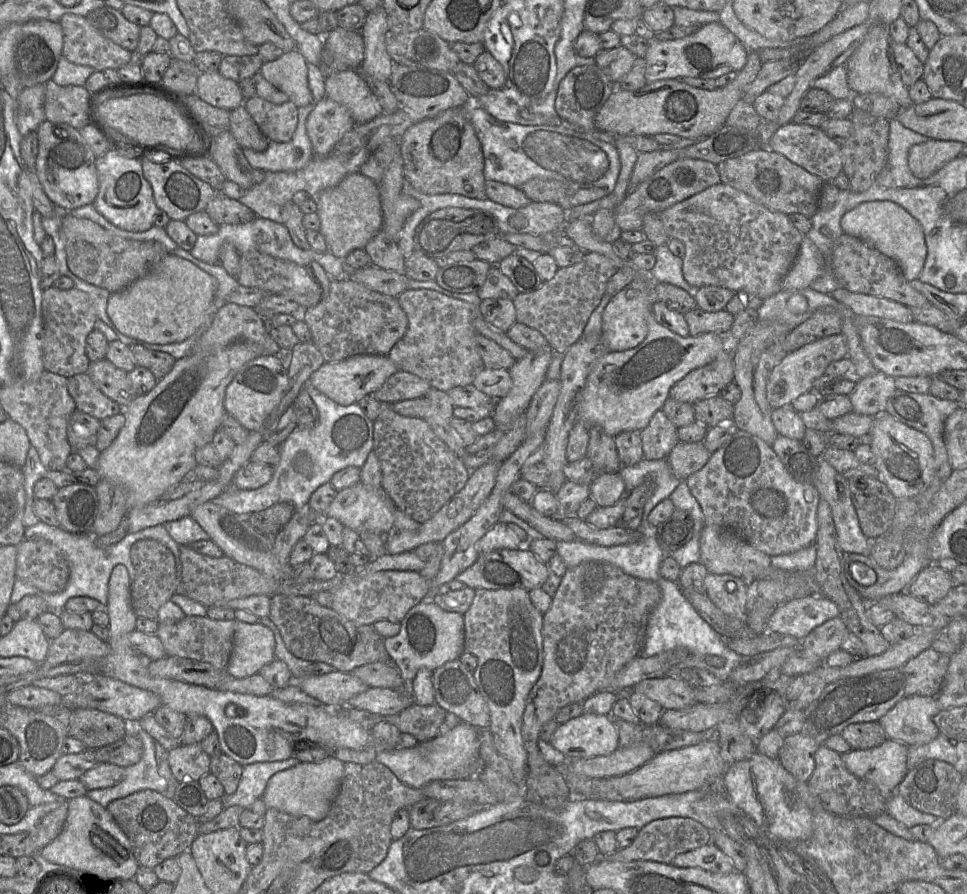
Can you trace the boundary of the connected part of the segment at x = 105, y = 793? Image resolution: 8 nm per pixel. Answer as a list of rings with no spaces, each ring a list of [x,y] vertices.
[[[136,724],[130,725],[129,732],[135,732],[143,743],[141,759],[136,764],[125,768],[124,777],[119,783],[108,788],[89,790],[85,795],[104,808],[113,800],[141,790],[153,790],[166,794],[168,789],[168,781],[158,773],[155,740]]]

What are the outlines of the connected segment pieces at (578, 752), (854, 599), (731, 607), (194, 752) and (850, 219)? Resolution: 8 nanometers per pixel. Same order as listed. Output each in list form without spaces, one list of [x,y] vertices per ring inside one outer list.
[[[583,713],[559,724],[551,745],[567,759],[594,758],[619,747],[619,735],[611,715]]]
[[[820,498],[817,509],[817,536],[815,540],[817,548],[814,575],[819,585],[821,596],[834,602],[838,608],[843,622],[852,634],[856,635],[865,646],[864,656],[875,656],[884,653],[889,647],[887,642],[867,616],[867,603],[859,593],[849,584],[844,576],[841,551],[837,544],[835,526],[831,514],[831,508],[824,499]]]
[[[707,573],[704,578],[704,592],[725,614],[744,620],[747,614],[748,582],[731,574]]]
[[[201,743],[179,745],[168,752],[169,766],[177,782],[186,779],[199,781],[201,777],[210,772],[210,756],[202,749]]]
[[[868,201],[847,211],[840,221],[843,233],[860,238],[869,245],[894,259],[910,282],[919,279],[923,270],[927,246],[923,229],[910,213],[892,201]]]

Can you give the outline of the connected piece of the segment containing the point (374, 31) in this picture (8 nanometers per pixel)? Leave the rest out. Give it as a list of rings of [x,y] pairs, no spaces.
[[[383,5],[368,13],[361,34],[365,43],[361,74],[389,82],[394,62],[386,50],[386,38],[391,33]]]

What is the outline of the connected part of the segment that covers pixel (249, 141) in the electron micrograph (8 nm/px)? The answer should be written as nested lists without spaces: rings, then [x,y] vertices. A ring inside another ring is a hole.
[[[244,105],[230,111],[229,132],[241,148],[256,152],[265,151],[270,142],[260,131]]]

